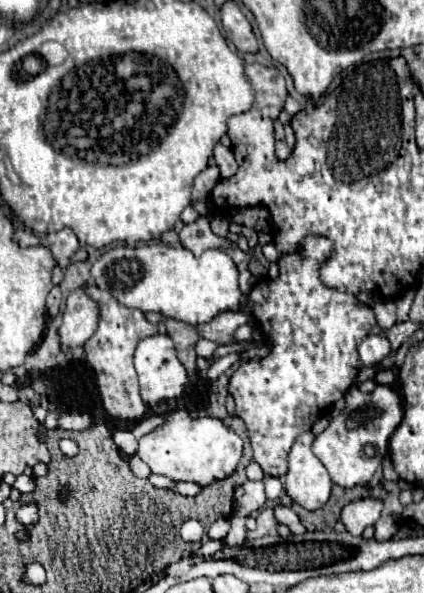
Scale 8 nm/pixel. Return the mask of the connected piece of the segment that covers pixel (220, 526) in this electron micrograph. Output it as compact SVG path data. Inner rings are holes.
M217 519L211 527L209 527L209 539L223 539L229 531L229 521L227 519Z

